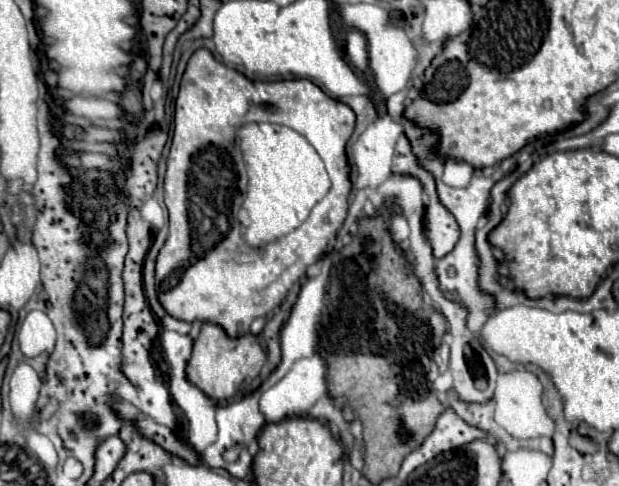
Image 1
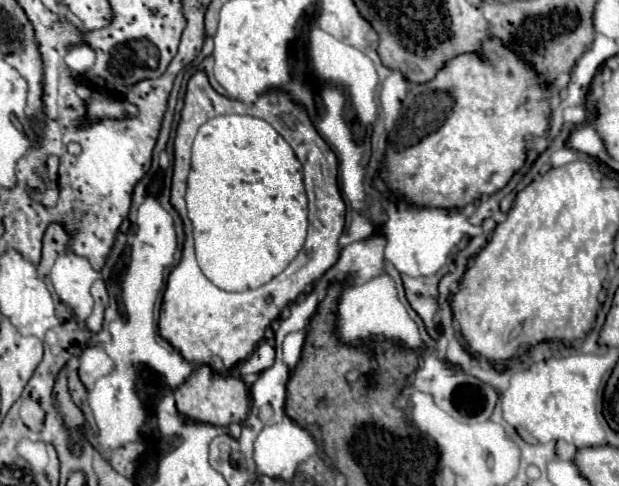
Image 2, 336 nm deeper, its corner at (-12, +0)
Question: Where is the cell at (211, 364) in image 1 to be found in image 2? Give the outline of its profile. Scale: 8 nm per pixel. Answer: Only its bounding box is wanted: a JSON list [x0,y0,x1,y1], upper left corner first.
[176,367,250,427]

